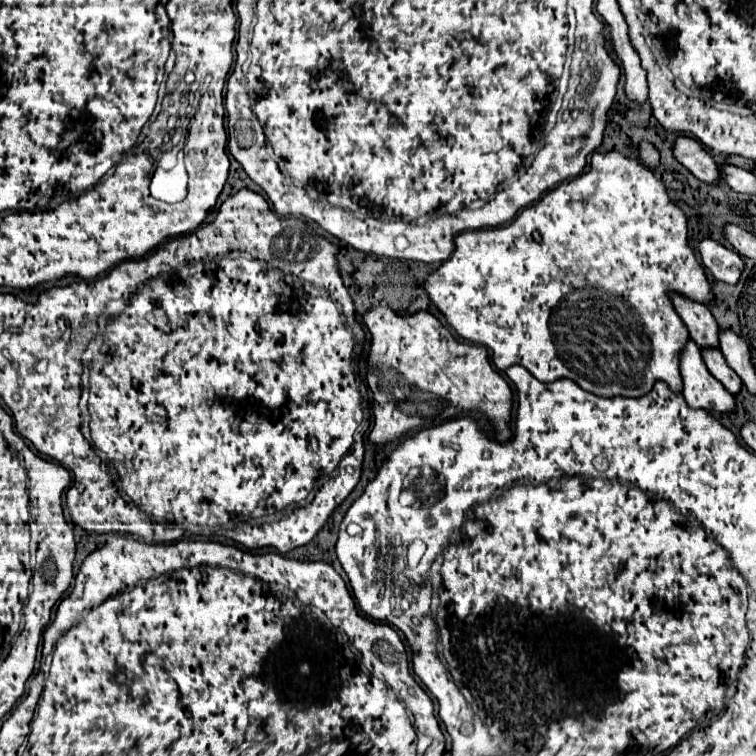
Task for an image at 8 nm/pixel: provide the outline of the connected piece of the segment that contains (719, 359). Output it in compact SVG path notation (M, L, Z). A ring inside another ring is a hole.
M702 349L702 357L706 361L708 371L726 387L726 391L732 395L738 395L742 389L742 381L724 361L724 355L718 349Z

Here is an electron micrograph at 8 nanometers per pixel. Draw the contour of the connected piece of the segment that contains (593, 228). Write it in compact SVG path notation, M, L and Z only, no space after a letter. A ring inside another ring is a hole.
M618 151L594 153L592 167L588 173L574 177L572 181L564 181L552 191L548 191L540 201L528 205L518 213L518 217L502 227L480 229L480 231L464 231L454 241L452 255L424 279L424 289L428 299L438 307L438 311L446 317L448 325L466 341L484 345L492 351L492 361L500 371L506 371L512 365L524 365L538 381L552 383L556 379L572 379L578 387L594 393L598 397L642 397L652 391L656 381L668 383L668 387L676 393L682 393L682 377L680 377L680 353L684 343L688 343L690 335L686 325L678 317L670 295L678 293L690 301L710 305L714 301L714 293L706 279L702 265L696 261L694 251L688 245L688 219L682 209L668 197L662 181L654 177L654 171L642 165L638 159L626 157ZM532 233L540 233L540 241L534 241ZM600 277L604 277L604 297L600 297Z

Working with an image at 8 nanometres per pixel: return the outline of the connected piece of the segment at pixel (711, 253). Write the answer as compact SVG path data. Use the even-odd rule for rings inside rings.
M704 239L700 243L700 255L704 267L718 279L728 285L736 285L742 271L744 271L744 259L734 251L728 249L712 239Z

